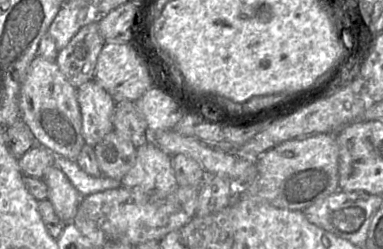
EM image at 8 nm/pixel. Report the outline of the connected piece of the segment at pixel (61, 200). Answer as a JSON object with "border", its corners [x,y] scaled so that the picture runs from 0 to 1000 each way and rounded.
{"border":[[[144,663],[107,715],[125,751],[125,795],[149,867],[170,896],[191,892],[217,795],[167,695]]]}

